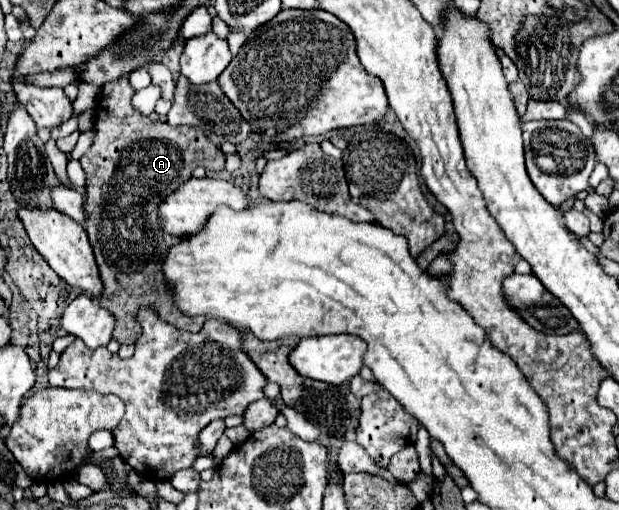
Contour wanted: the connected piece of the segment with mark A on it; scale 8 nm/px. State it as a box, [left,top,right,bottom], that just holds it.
[80,77,224,343]

